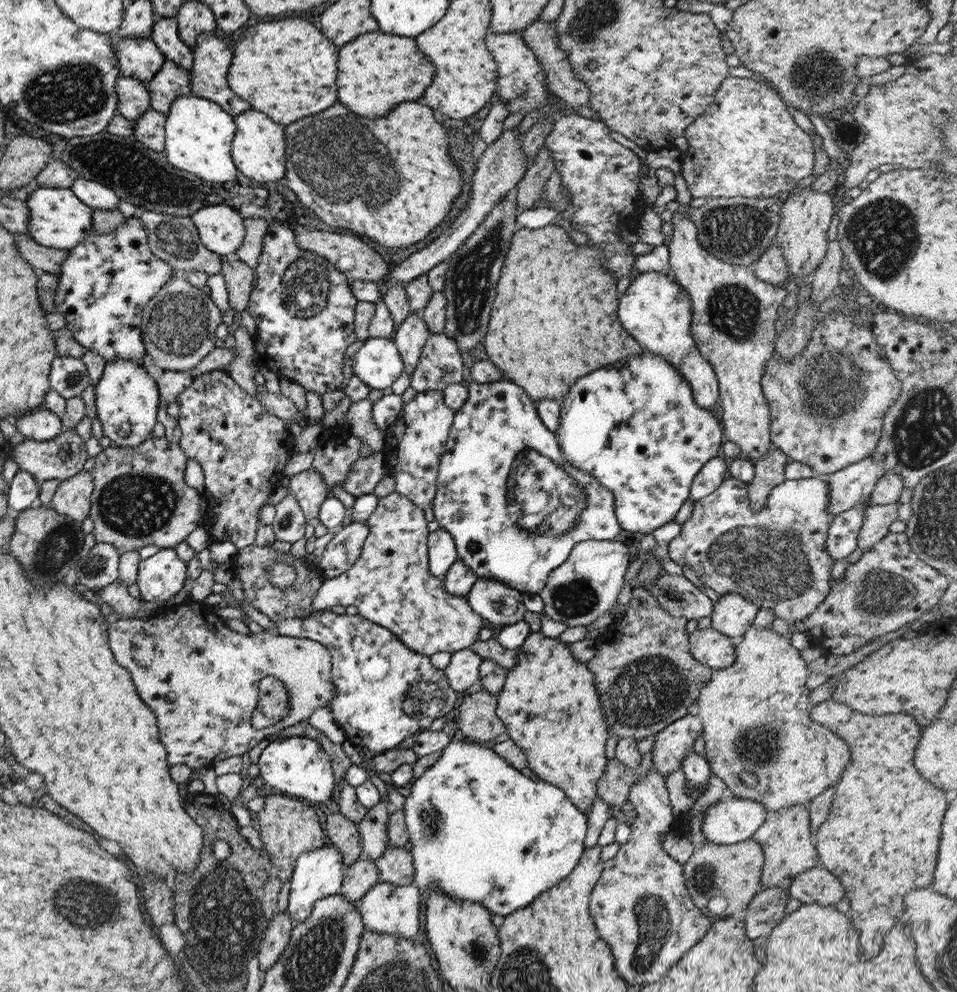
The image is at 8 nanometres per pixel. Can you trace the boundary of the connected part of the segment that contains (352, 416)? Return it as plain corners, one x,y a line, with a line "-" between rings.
361,399
352,402
345,413
346,427
351,434
367,444
372,451
382,451
385,448
384,431
381,430
371,418
372,402

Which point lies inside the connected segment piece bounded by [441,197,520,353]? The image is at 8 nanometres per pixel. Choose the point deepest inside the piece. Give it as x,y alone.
470,280

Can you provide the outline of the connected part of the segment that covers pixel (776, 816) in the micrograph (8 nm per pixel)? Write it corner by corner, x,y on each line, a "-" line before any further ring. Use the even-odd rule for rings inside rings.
789,805
766,813
765,820
751,836
762,848
764,863
760,879
765,888
787,889
794,876
818,864
809,828
810,818
805,805

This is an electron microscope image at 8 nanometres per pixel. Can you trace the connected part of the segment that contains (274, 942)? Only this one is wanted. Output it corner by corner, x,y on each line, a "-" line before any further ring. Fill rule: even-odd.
287,911
274,914
266,923
257,950
258,967
267,970
279,958
288,943
293,922

